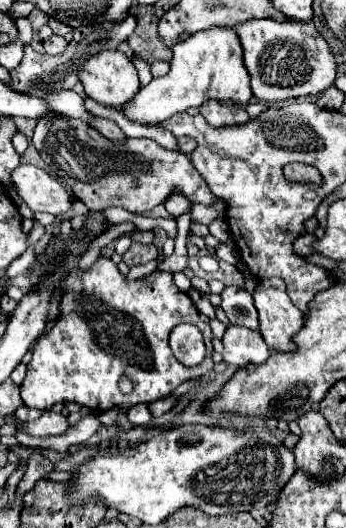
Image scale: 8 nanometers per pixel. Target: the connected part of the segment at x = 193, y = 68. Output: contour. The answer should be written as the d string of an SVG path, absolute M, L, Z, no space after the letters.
M207 29L193 33L185 43L173 45L171 71L139 89L139 93L123 105L123 113L135 123L149 125L161 123L191 107L199 107L207 99L231 99L235 103L247 103L251 99L249 73L241 57L241 43L235 29Z

